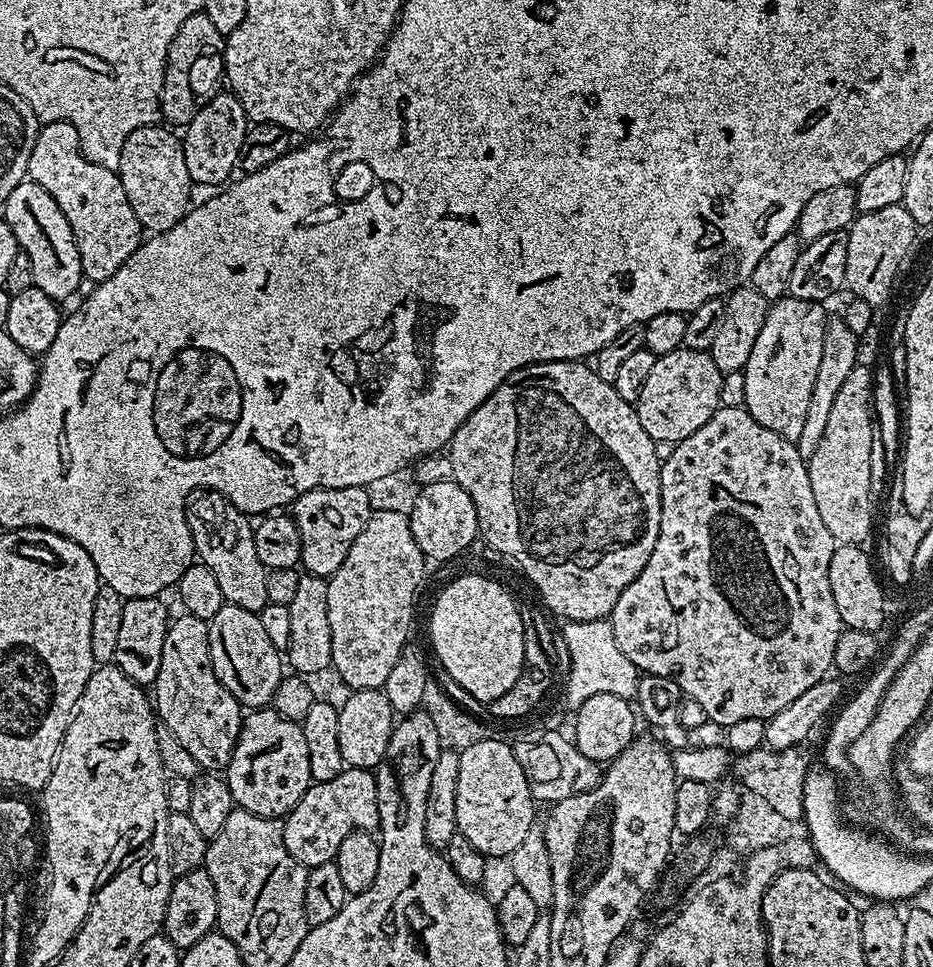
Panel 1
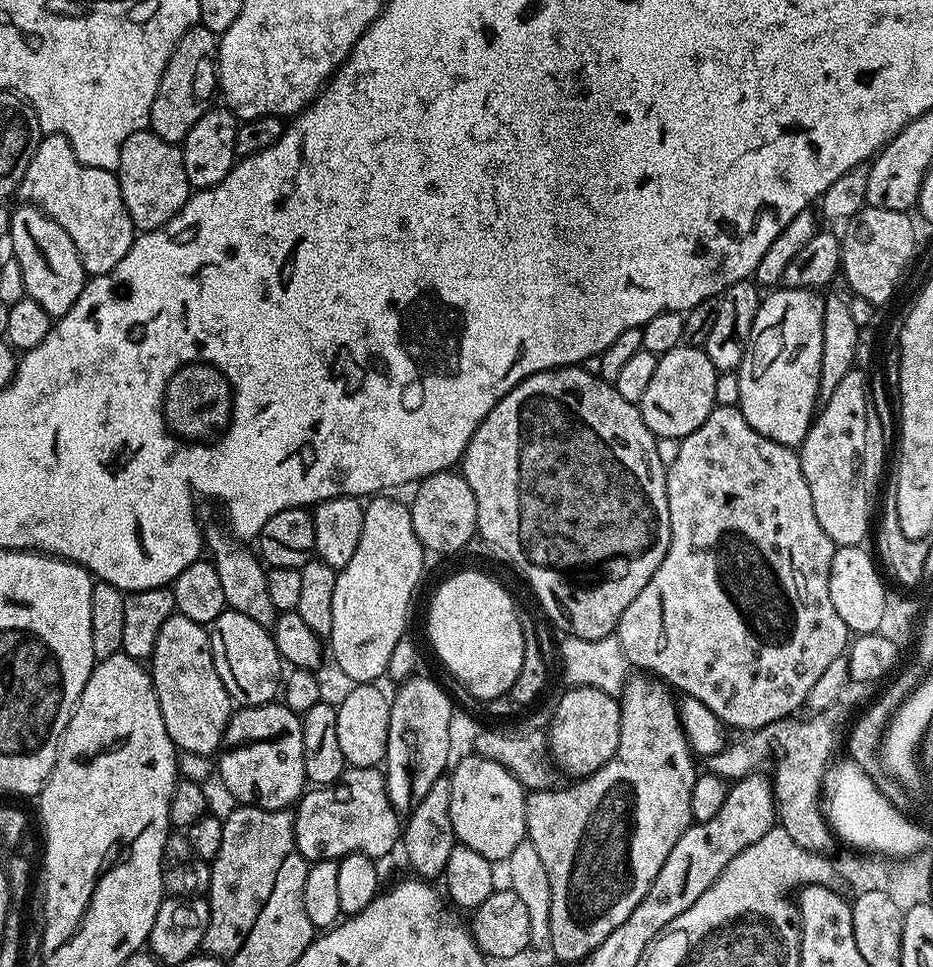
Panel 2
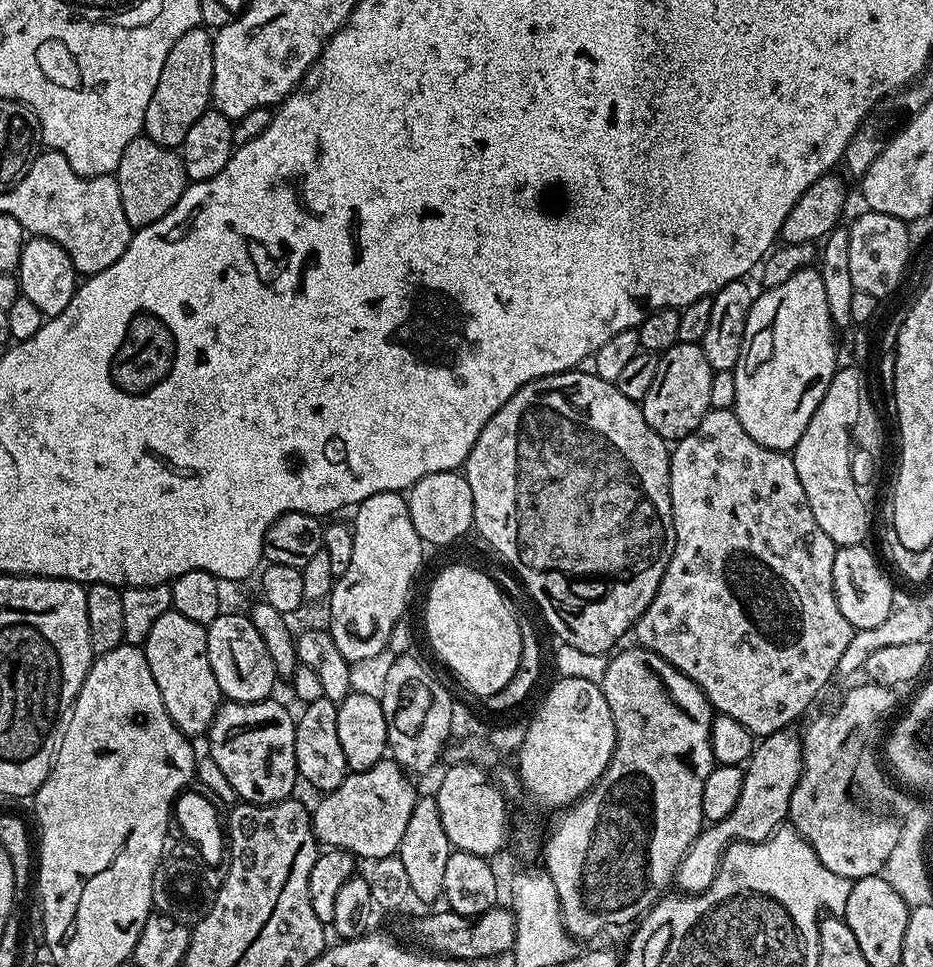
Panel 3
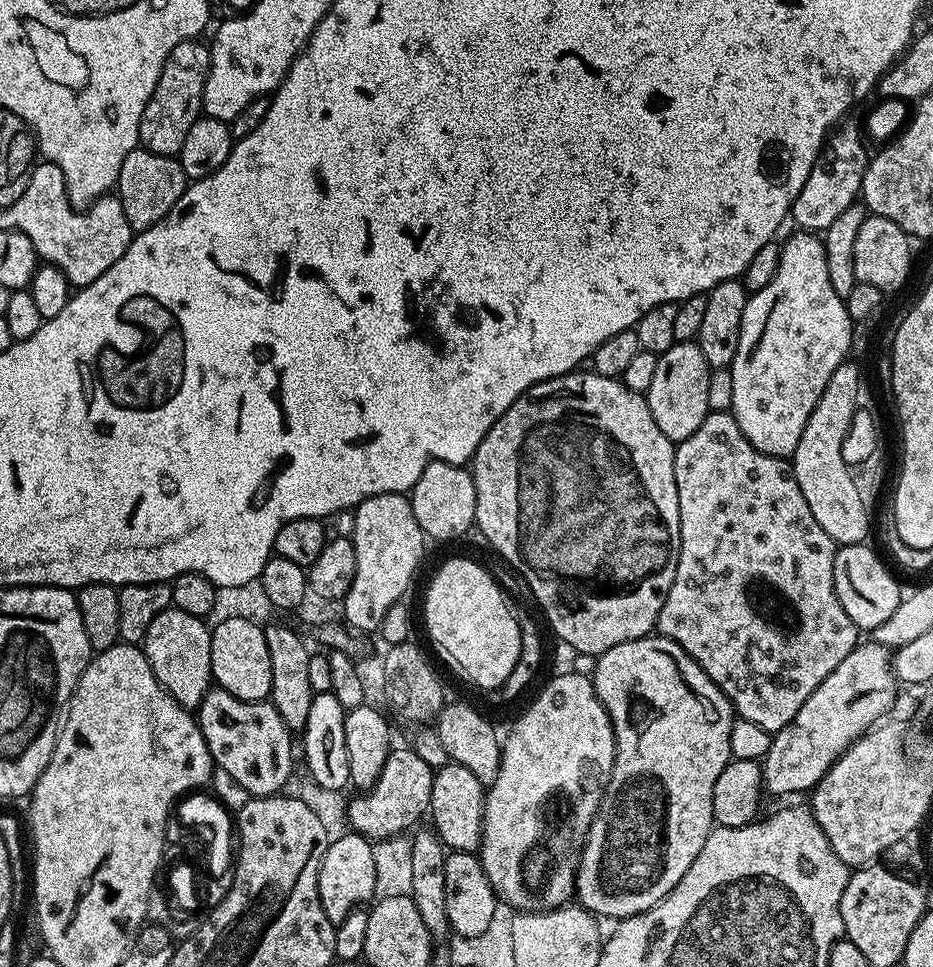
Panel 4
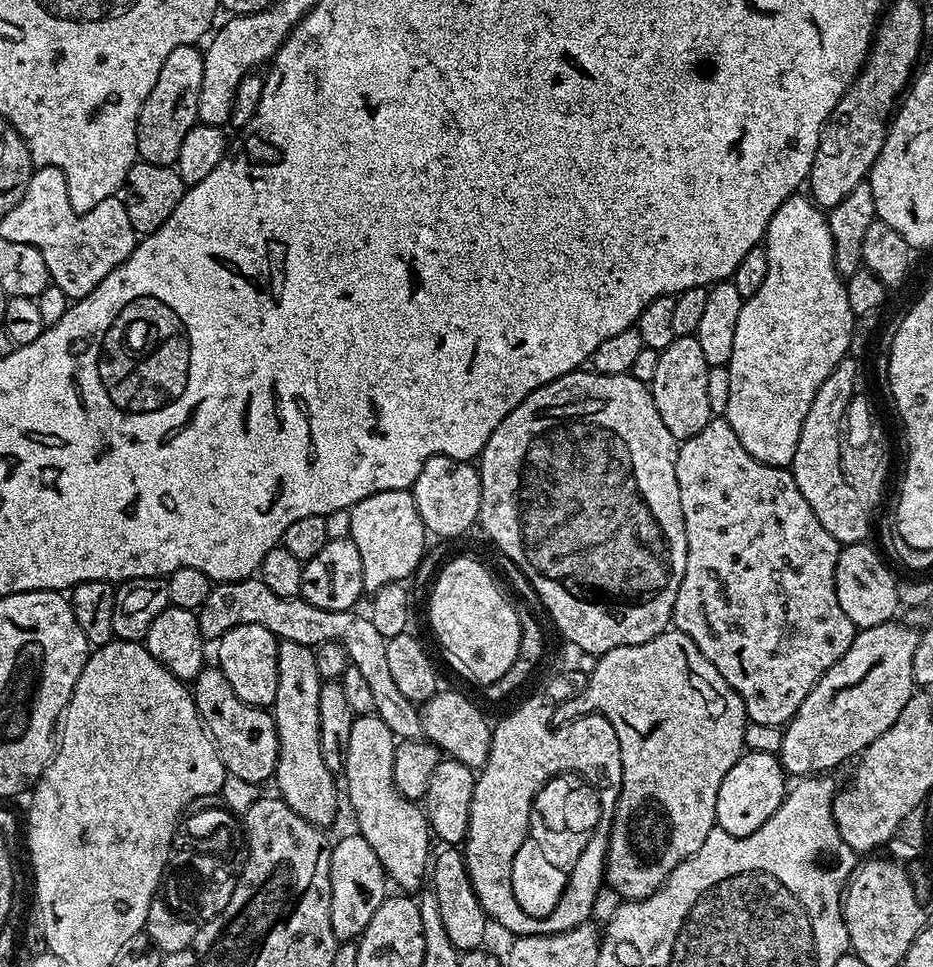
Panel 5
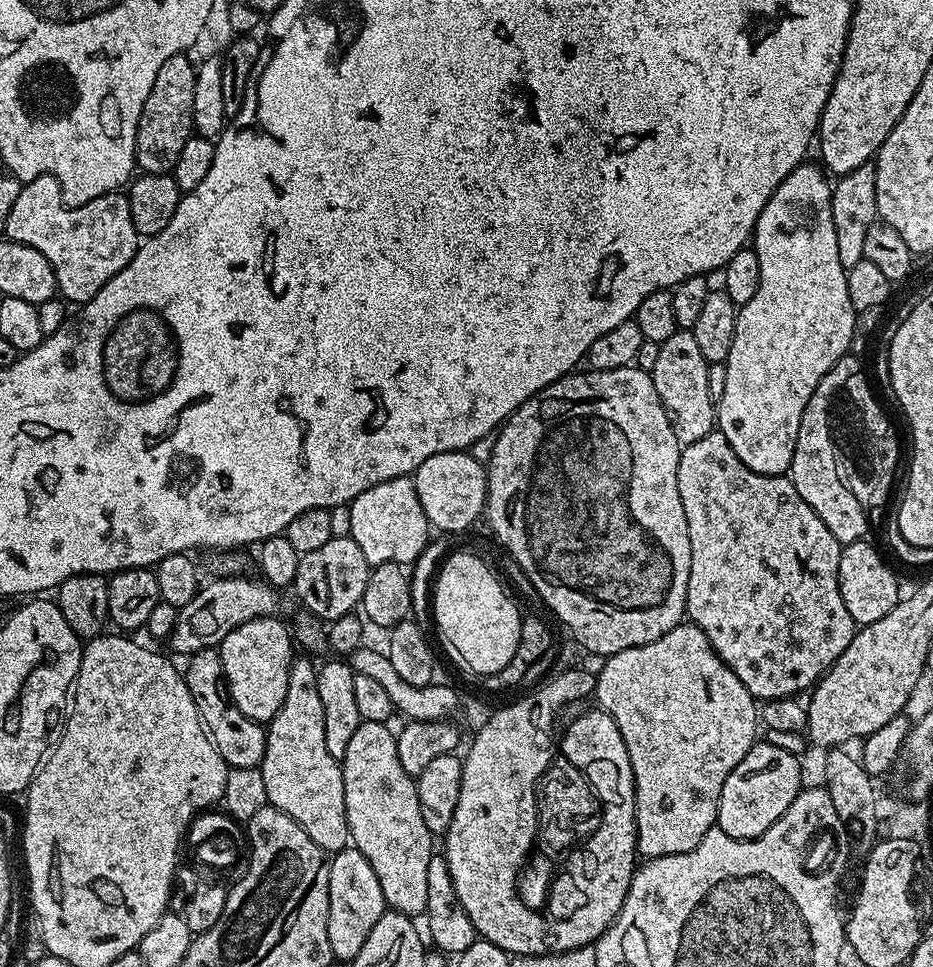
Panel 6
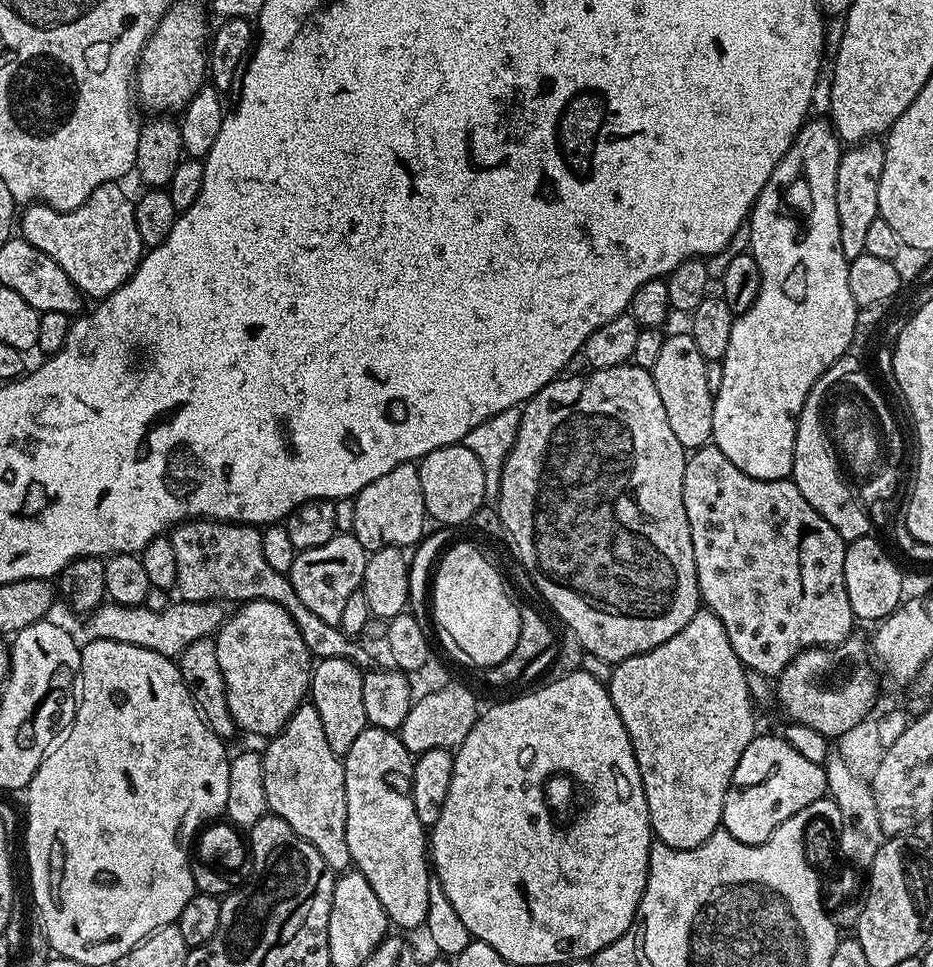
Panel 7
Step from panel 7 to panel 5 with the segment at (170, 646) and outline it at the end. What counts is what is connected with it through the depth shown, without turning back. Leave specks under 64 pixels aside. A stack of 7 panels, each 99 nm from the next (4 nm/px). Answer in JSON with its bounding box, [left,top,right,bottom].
[196,578,423,741]

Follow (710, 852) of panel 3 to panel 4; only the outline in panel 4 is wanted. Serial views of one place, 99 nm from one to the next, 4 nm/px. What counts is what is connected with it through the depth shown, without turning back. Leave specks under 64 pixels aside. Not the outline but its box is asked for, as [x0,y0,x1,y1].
[762,642,898,796]

